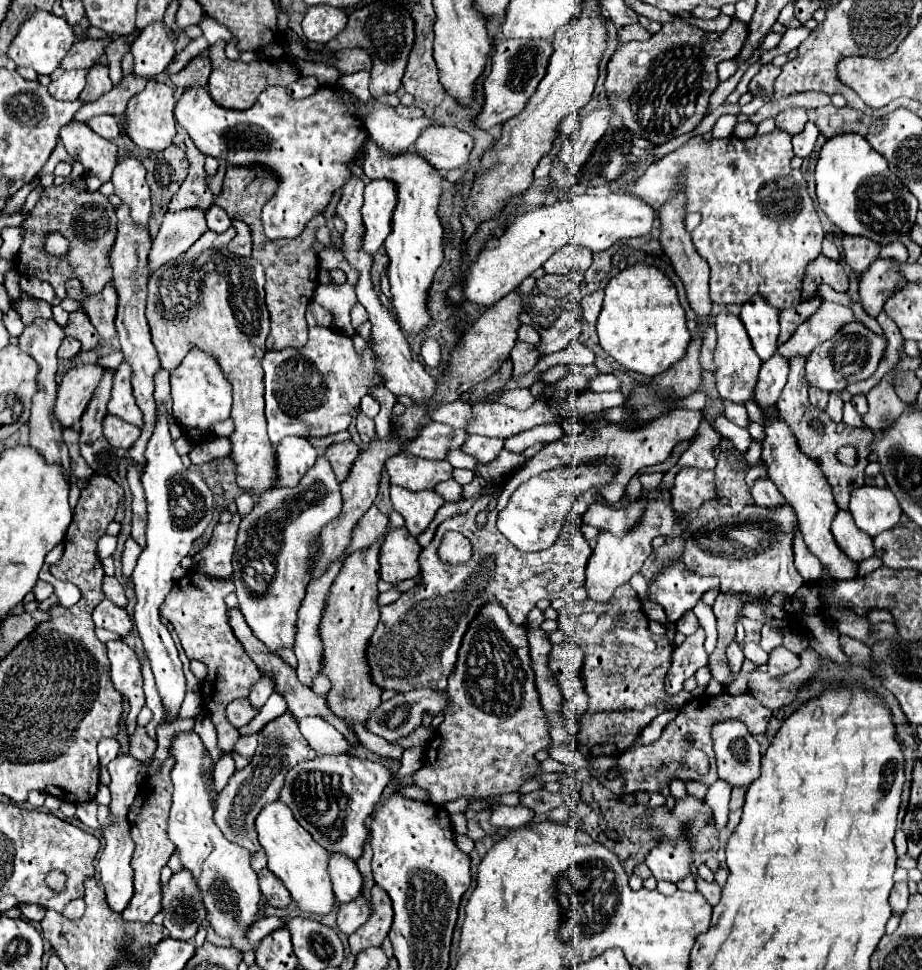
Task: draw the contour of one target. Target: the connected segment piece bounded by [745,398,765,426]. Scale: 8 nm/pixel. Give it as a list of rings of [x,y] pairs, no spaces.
[[[753,398],[745,403],[745,407],[747,408],[749,418],[763,426],[763,423],[765,423],[765,415],[763,415],[763,411],[754,402]]]

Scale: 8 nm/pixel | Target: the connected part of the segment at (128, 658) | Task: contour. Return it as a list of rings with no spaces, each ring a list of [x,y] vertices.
[[[109,641],[107,655],[111,661],[111,681],[115,689],[129,701],[130,712],[126,719],[127,736],[130,738],[136,728],[136,719],[145,705],[143,677],[135,653],[123,641]]]

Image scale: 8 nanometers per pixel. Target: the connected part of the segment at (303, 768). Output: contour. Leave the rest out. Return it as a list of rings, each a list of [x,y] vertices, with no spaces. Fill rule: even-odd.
[[[323,755],[297,763],[297,767],[285,775],[279,799],[291,807],[299,825],[329,853],[343,853],[357,859],[363,853],[367,837],[365,819],[371,815],[373,805],[379,801],[381,791],[389,781],[391,771],[381,763],[351,755]]]

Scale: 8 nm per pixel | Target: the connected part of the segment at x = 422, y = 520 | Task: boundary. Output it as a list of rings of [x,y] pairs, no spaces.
[[[391,485],[391,501],[395,511],[403,515],[405,527],[413,537],[417,537],[427,529],[437,509],[445,503],[445,499],[435,489],[425,489],[415,493],[399,485]]]

